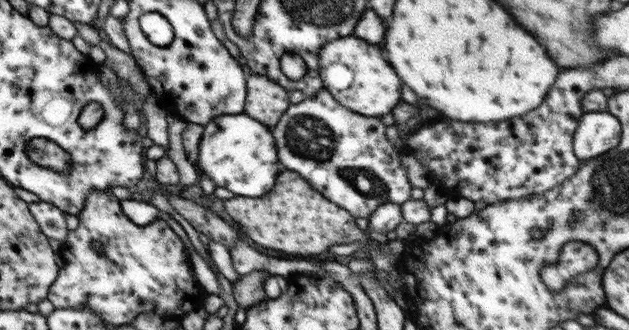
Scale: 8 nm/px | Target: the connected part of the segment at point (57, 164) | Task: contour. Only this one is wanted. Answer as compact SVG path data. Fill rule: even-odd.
M34 137L27 143L28 157L36 163L36 165L54 169L58 173L66 173L70 171L70 163L72 156L66 152L62 146L52 142L46 138Z

